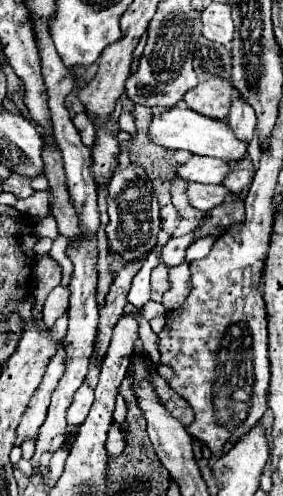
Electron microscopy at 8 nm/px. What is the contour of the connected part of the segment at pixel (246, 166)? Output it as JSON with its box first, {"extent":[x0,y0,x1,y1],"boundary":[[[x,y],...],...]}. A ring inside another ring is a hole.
{"extent":[223,158,255,194],"boundary":[[[241,158],[239,162],[233,162],[231,164],[231,172],[225,176],[223,186],[229,192],[241,194],[249,186],[249,182],[253,180],[253,174],[255,174],[255,168],[253,168],[251,160],[249,158]]]}

